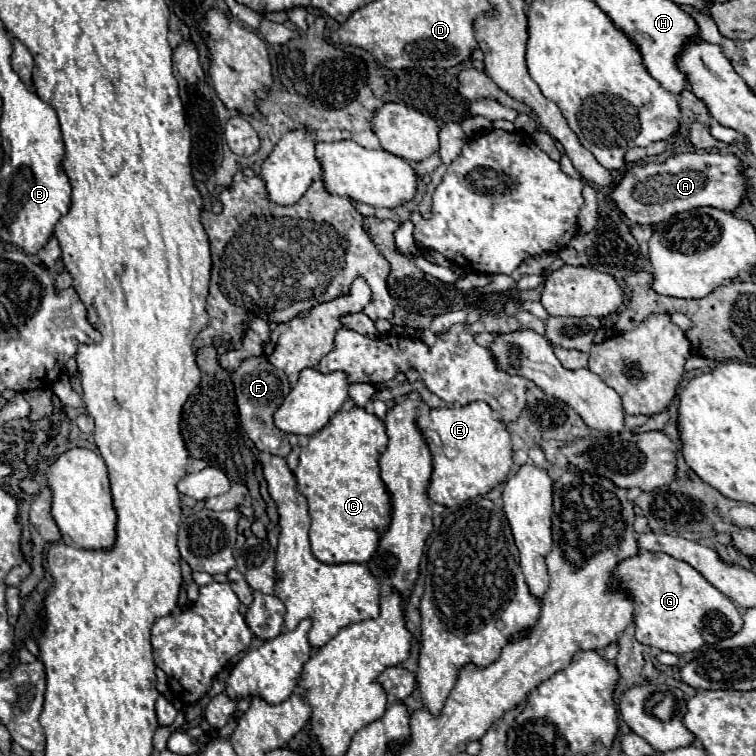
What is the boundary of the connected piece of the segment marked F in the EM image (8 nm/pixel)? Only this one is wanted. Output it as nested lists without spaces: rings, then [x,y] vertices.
[[[265,356],[259,358],[249,358],[241,364],[237,372],[233,372],[233,386],[235,386],[235,400],[239,408],[239,418],[241,426],[247,432],[247,436],[253,440],[253,444],[269,454],[277,456],[287,456],[291,452],[291,442],[287,440],[287,434],[281,432],[273,424],[273,414],[281,406],[283,398],[289,394],[291,386],[287,382],[285,372],[273,368]]]

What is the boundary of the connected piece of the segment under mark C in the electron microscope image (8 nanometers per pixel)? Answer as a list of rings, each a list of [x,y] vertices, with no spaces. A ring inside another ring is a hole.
[[[353,406],[351,410],[339,410],[325,428],[315,432],[309,438],[307,446],[301,448],[299,466],[297,466],[297,486],[301,494],[309,502],[311,514],[311,530],[309,540],[317,560],[329,564],[343,564],[343,562],[369,562],[375,554],[381,536],[387,532],[391,524],[391,496],[381,480],[379,472],[379,456],[387,448],[387,434],[385,424],[375,414],[367,412],[365,408]]]

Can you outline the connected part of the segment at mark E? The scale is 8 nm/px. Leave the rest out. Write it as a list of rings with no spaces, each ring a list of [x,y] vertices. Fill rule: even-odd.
[[[473,402],[457,408],[431,408],[419,416],[419,426],[427,440],[427,446],[433,454],[433,476],[429,484],[429,498],[443,506],[453,506],[471,500],[475,496],[485,496],[497,484],[505,482],[513,466],[513,446],[511,434],[505,424],[497,418],[487,402]]]

